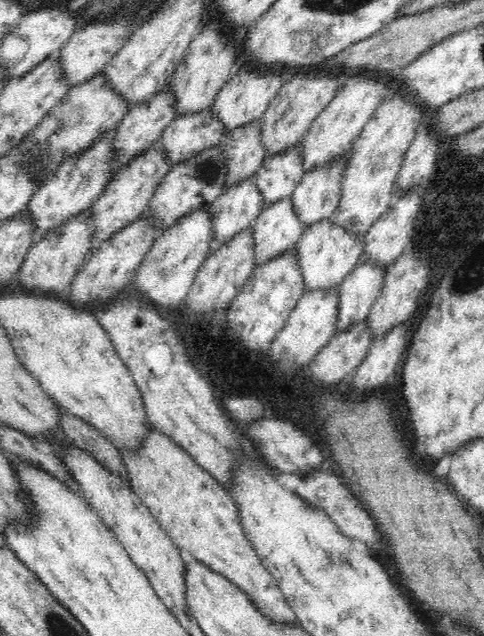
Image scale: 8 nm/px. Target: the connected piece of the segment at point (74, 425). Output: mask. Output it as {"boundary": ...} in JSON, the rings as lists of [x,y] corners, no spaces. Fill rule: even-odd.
{"boundary":[[[61,410],[61,428],[64,436],[72,440],[79,448],[93,455],[103,466],[118,475],[122,480],[129,481],[127,465],[121,459],[119,449],[115,448],[95,427],[83,419]]]}

